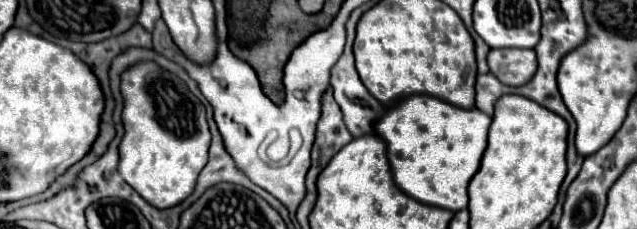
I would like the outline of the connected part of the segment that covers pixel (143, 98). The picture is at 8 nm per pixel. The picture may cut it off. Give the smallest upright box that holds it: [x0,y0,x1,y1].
[120,63,210,209]

